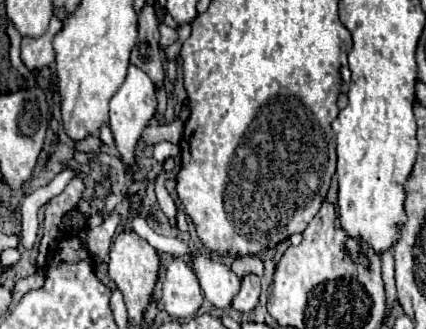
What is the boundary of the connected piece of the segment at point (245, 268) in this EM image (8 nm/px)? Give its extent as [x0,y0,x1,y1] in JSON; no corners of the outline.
[232,255,264,277]

